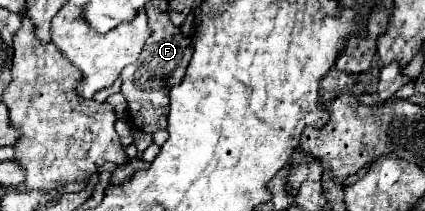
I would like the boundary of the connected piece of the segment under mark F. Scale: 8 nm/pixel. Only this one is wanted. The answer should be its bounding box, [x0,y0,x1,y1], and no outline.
[120,17,192,133]

